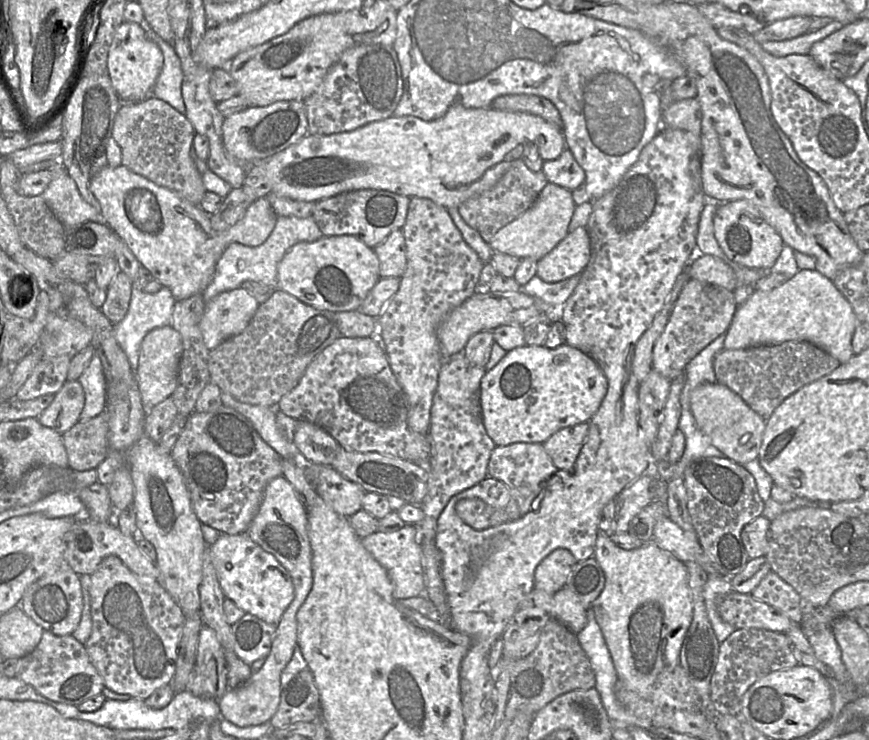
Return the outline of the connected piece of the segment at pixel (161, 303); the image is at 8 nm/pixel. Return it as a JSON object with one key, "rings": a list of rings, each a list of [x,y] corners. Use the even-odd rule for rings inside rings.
{"rings":[[[134,284],[128,311],[124,319],[114,325],[114,337],[125,353],[133,372],[138,368],[140,348],[144,337],[155,328],[172,326],[172,312],[175,302],[176,300],[168,287],[162,286],[157,293],[148,294],[142,290],[142,287]]]}

